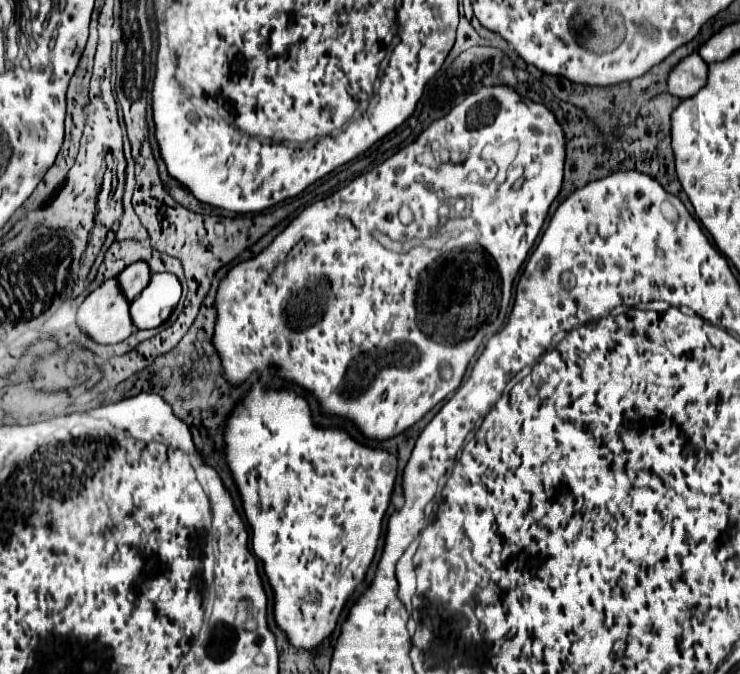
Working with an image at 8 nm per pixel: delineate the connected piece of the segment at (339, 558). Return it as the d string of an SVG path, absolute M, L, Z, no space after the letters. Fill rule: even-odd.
M252 387L252 391L246 395L246 399L234 409L234 413L228 419L226 425L226 455L228 455L228 467L234 475L234 481L240 489L242 501L244 501L244 513L246 519L252 527L252 551L254 555L264 561L264 571L266 577L274 589L274 617L276 623L282 631L288 633L288 639L294 647L304 647L304 649L312 649L316 647L324 637L328 637L332 633L332 629L336 627L338 615L346 603L346 599L350 597L350 593L356 589L356 585L364 579L374 553L376 553L376 545L380 539L380 529L382 529L382 517L388 509L390 503L390 495L394 489L394 479L396 479L396 457L386 453L386 451L374 451L370 447L360 445L358 441L354 441L346 431L342 429L322 429L316 427L310 419L310 409L308 403L288 391L268 391L262 387Z

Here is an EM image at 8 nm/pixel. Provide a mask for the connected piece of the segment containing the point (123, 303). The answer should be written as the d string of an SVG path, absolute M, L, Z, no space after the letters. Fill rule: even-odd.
M116 279L104 281L78 307L76 325L92 341L100 345L114 345L134 333L128 301L120 293Z

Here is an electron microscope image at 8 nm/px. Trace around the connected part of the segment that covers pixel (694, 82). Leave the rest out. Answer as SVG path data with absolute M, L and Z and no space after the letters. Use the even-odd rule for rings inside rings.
M696 53L684 57L668 75L668 91L680 99L692 97L706 83L706 67Z

